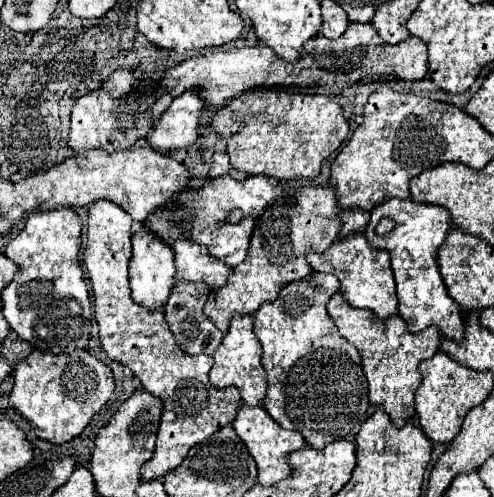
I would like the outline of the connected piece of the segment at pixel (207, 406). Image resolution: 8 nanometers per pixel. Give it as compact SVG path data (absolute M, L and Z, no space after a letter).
M98 200L96 203L92 203L88 209L88 247L84 249L84 265L86 265L86 271L92 281L92 289L94 289L94 303L96 303L94 315L100 325L102 349L106 351L106 355L110 359L114 359L122 365L128 365L128 369L134 373L134 377L142 383L144 391L156 395L164 403L154 457L146 465L142 465L142 479L154 481L154 479L162 479L168 471L176 469L196 443L204 441L212 433L220 431L224 425L232 423L236 419L242 399L236 389L216 389L210 385L210 381L208 381L208 371L212 369L210 355L188 355L188 353L180 351L180 345L176 343L176 339L168 327L168 321L164 317L164 309L162 311L146 311L146 307L134 303L134 299L130 297L130 287L128 287L128 261L132 255L130 225L132 225L130 215L116 203L110 203L108 200Z

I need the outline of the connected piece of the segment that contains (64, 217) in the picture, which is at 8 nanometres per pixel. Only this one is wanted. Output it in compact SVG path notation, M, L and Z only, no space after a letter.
M70 209L34 211L22 233L6 247L6 255L18 265L18 271L14 281L2 291L4 317L20 339L44 353L60 355L88 347L92 311L86 275L78 259L80 231L82 221Z

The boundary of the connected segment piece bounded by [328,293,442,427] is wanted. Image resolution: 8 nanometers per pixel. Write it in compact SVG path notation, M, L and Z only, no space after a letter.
M334 293L330 303L328 303L328 315L338 327L340 335L352 343L362 359L364 375L368 381L368 397L370 403L376 407L382 407L392 423L396 427L402 427L410 423L416 417L414 411L414 393L420 385L420 373L418 365L424 359L430 359L438 347L440 347L440 331L436 327L428 327L422 333L408 333L408 325L400 315L394 315L390 319L378 319L372 311L368 309L354 309L350 307L342 293Z

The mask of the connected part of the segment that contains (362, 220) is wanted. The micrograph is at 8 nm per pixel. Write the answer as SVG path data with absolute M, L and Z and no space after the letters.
M344 209L342 211L342 233L338 233L340 239L364 231L364 227L370 221L370 211L358 211L358 209Z

